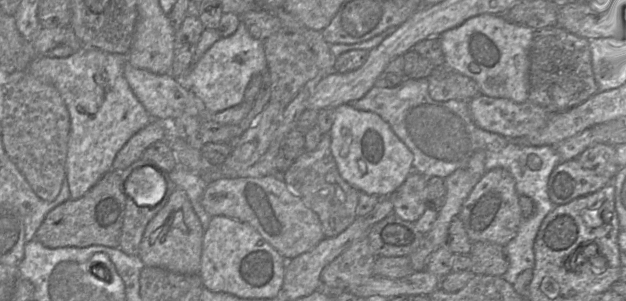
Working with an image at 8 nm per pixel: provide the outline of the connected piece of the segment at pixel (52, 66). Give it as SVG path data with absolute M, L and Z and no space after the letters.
M83 47L66 58L35 56L27 71L44 83L53 85L60 93L70 117L70 133L65 162L65 174L70 199L76 200L90 190L106 173L112 170L117 153L138 131L153 119L136 98L123 74L127 55L108 53L96 48Z

